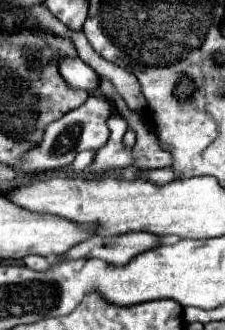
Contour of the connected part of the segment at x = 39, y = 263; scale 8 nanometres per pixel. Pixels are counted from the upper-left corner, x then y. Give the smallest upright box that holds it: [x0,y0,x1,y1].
[22,255,48,271]

